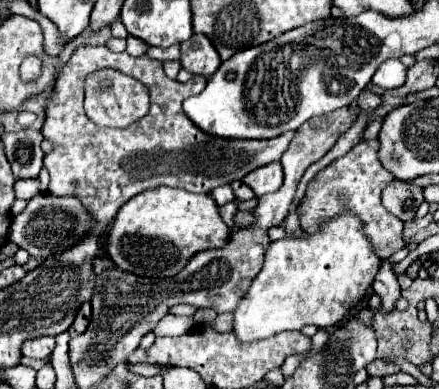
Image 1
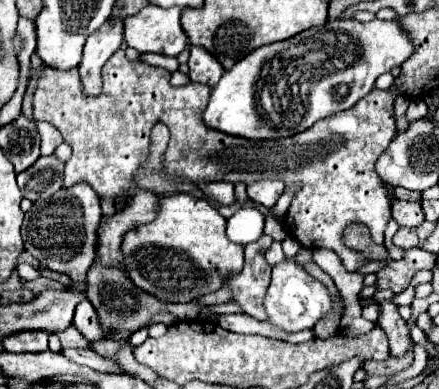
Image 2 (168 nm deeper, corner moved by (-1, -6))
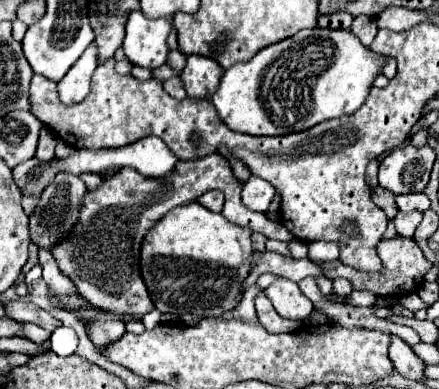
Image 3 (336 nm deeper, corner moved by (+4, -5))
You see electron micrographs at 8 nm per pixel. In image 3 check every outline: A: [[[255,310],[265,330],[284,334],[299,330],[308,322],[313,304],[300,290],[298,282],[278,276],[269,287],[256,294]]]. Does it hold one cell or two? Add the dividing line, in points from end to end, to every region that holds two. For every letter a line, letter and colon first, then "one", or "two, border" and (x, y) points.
A: two, border (263, 291), (273, 308), (281, 316), (299, 321), (302, 324)

